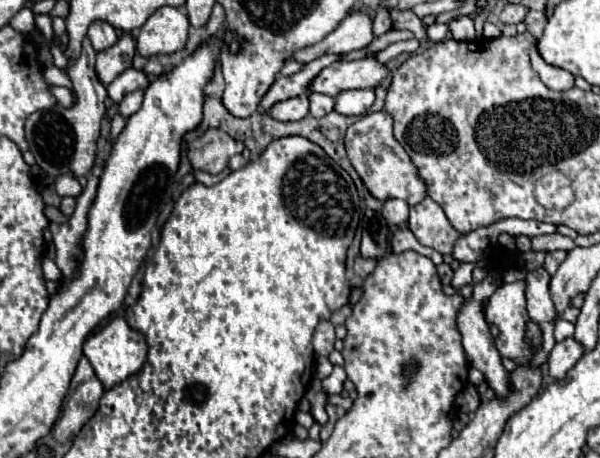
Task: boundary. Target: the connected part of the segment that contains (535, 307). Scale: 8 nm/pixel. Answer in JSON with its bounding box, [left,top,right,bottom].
[525,268,559,368]

